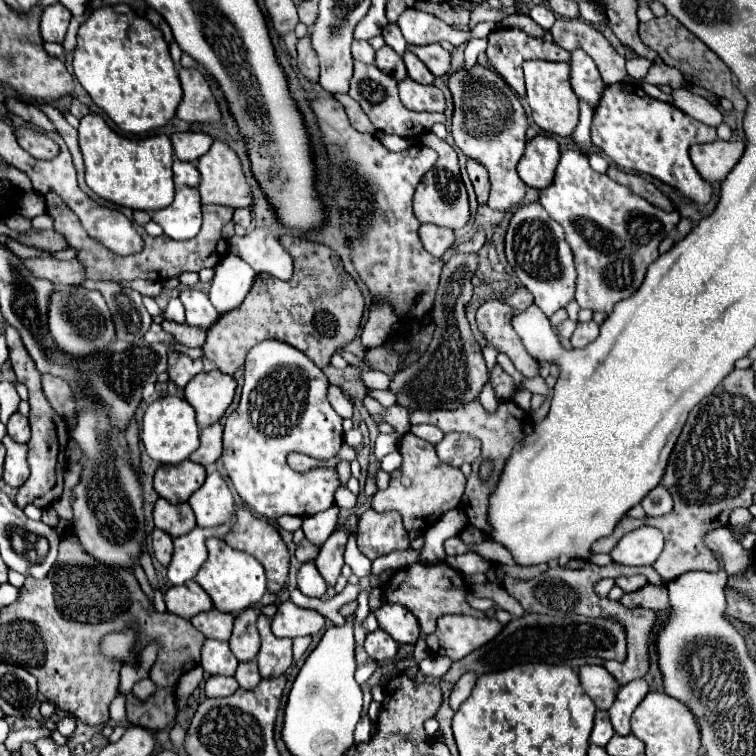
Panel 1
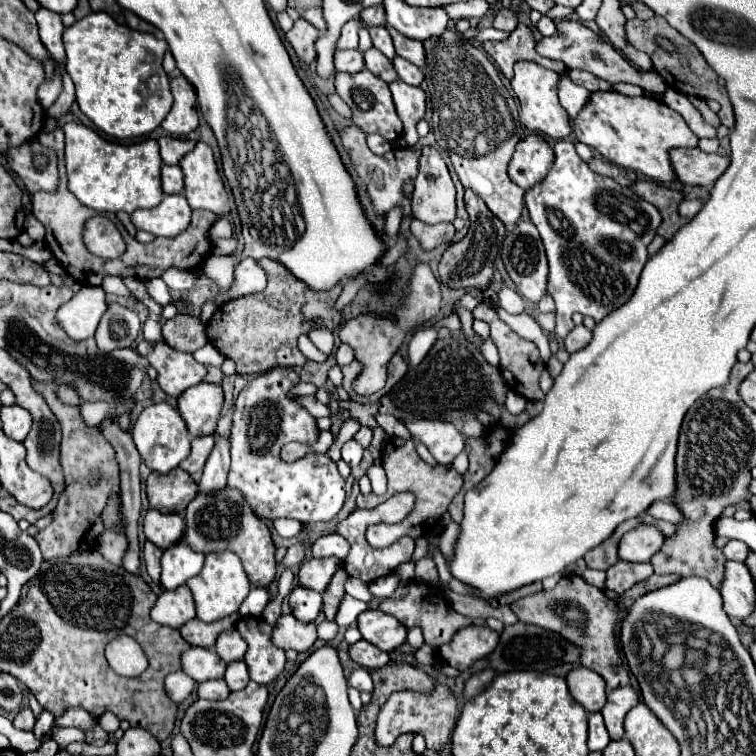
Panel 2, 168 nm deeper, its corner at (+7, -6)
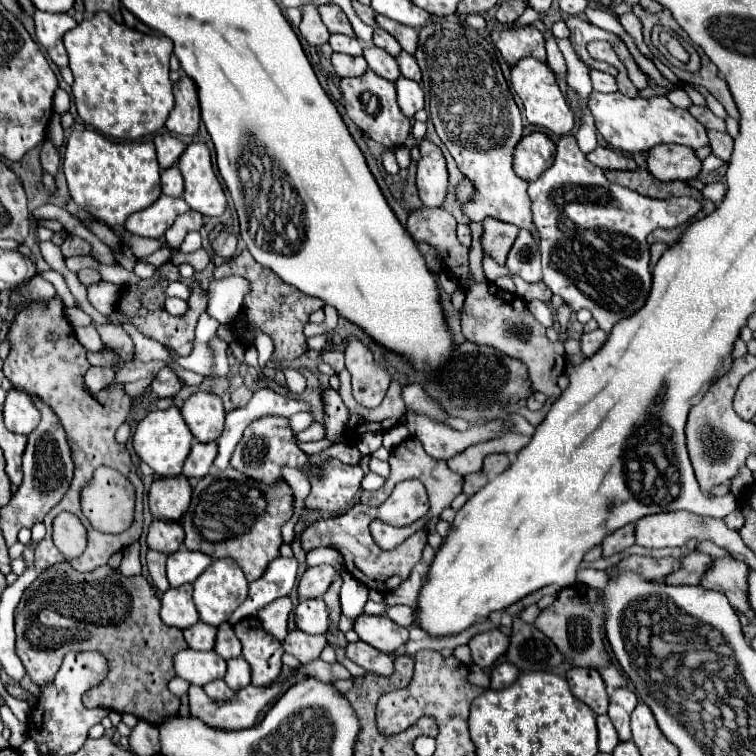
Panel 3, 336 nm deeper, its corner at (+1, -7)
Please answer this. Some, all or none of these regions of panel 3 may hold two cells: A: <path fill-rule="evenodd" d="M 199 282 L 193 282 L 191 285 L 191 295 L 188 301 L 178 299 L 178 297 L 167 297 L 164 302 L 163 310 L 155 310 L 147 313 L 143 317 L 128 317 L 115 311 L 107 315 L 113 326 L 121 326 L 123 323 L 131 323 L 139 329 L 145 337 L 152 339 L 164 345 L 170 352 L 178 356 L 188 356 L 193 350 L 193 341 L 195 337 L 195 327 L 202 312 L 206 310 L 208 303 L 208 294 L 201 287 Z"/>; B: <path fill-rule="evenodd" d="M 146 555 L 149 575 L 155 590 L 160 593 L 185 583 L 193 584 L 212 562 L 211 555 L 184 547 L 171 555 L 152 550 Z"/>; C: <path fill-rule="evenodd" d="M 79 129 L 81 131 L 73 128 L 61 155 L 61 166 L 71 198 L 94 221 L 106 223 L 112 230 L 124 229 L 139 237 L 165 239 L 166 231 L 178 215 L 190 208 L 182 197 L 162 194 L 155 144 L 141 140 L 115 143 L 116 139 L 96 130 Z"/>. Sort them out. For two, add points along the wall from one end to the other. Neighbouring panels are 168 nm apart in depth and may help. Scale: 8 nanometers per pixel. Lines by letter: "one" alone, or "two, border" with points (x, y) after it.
A: two, border (188, 301), (187, 310), (181, 316), (174, 316), (163, 310)
B: two, border (168, 555), (165, 561), (165, 576), (170, 587)
C: two, border (162, 194), (146, 207), (133, 212), (124, 221), (123, 228)

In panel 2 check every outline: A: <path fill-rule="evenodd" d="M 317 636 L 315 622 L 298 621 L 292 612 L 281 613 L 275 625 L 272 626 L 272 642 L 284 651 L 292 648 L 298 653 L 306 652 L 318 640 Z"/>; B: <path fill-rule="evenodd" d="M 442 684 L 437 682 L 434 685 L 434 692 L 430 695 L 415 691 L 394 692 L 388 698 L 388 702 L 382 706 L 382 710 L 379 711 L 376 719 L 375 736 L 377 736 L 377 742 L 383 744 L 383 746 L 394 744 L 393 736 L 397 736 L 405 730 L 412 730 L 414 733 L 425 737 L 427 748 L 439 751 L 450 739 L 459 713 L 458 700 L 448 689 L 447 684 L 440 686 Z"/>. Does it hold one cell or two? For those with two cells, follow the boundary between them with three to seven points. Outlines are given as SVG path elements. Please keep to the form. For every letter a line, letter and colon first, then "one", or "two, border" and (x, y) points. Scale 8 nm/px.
A: one
B: one

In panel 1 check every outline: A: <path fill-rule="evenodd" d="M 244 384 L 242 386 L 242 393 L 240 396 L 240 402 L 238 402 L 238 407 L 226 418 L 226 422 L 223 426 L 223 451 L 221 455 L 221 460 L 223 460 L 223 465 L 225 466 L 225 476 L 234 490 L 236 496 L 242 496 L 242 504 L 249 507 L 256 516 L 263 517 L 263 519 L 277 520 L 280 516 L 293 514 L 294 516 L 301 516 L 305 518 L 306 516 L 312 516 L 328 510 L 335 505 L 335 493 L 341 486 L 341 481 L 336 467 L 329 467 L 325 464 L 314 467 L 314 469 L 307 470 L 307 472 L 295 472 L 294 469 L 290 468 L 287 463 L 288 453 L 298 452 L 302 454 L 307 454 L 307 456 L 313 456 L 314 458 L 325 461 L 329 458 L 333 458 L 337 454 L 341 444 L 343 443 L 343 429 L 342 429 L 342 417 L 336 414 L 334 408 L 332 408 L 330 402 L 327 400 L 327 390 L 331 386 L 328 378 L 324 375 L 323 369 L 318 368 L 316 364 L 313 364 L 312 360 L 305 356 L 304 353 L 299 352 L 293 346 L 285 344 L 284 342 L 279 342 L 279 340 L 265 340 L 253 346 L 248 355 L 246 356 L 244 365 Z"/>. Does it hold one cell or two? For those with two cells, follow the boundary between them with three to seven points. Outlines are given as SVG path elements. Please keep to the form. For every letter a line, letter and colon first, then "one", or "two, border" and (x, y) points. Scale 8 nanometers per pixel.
A: one

